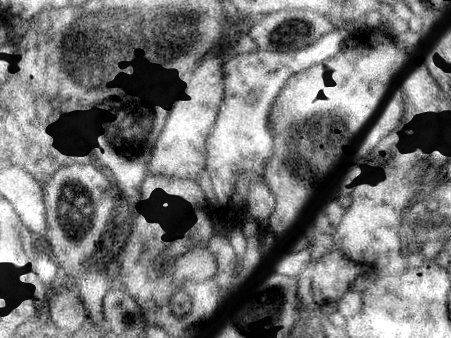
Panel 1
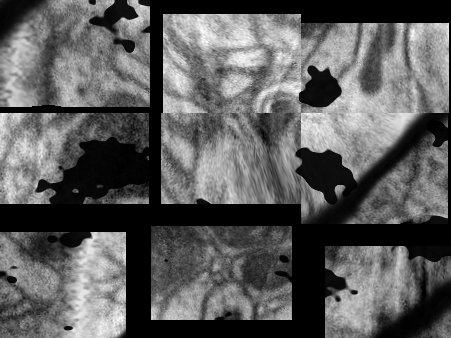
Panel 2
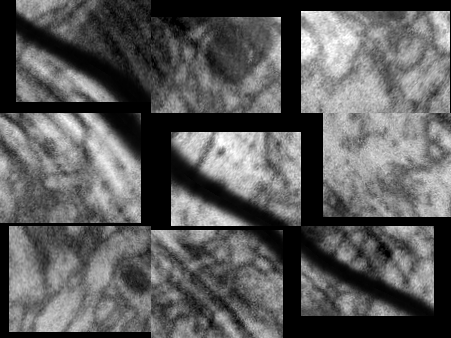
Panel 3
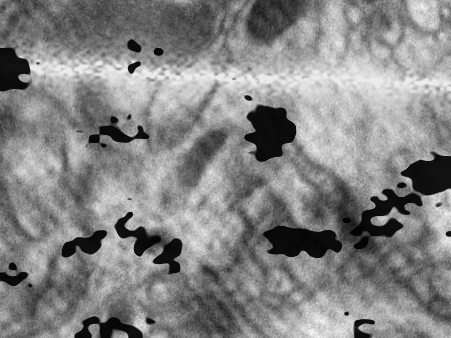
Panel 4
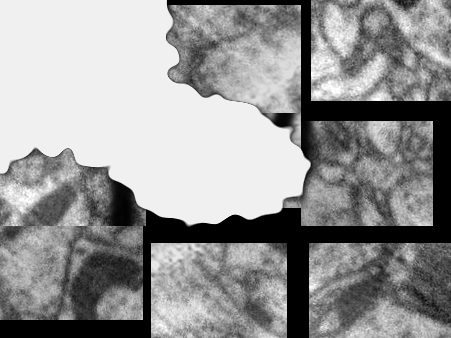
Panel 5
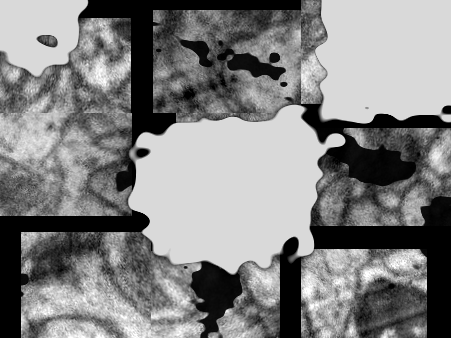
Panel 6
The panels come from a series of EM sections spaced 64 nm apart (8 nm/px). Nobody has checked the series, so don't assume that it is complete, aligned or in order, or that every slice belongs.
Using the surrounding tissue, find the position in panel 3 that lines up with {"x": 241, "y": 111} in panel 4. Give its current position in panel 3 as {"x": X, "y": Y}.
{"x": 235, "y": 167}

